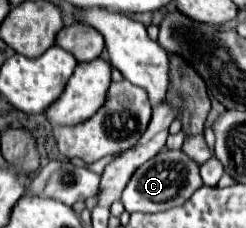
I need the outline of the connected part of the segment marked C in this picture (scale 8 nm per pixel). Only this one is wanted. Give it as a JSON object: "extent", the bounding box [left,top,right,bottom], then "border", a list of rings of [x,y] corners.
{"extent":[122,150,200,212],"border":[[[162,150],[146,164],[142,164],[136,174],[132,174],[128,186],[122,192],[122,202],[126,212],[164,212],[182,206],[200,186],[200,166],[192,162],[182,150]]]}

